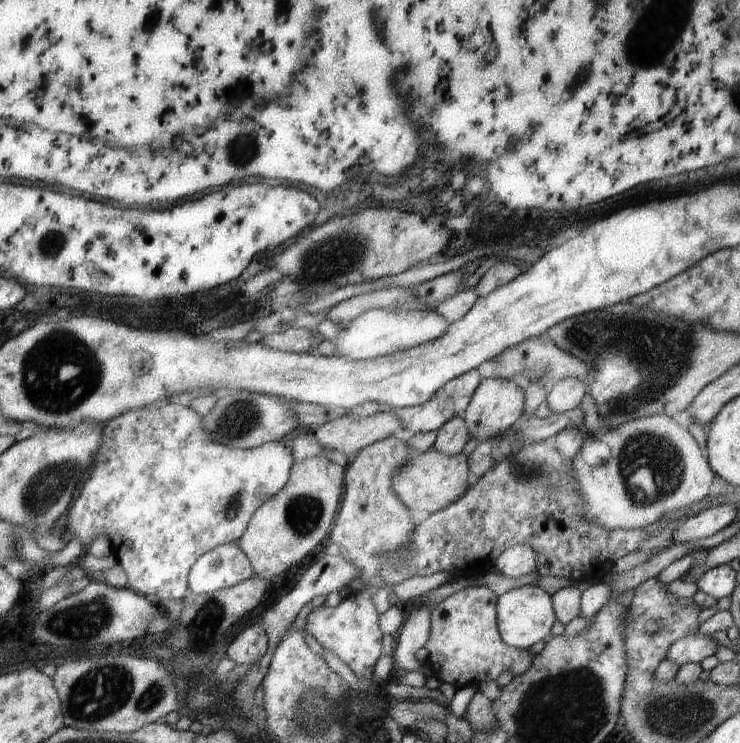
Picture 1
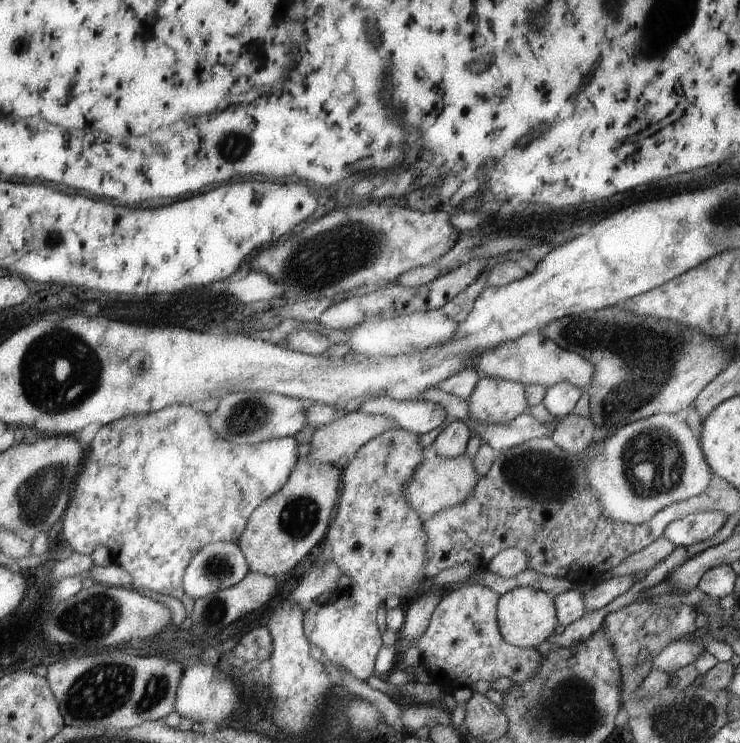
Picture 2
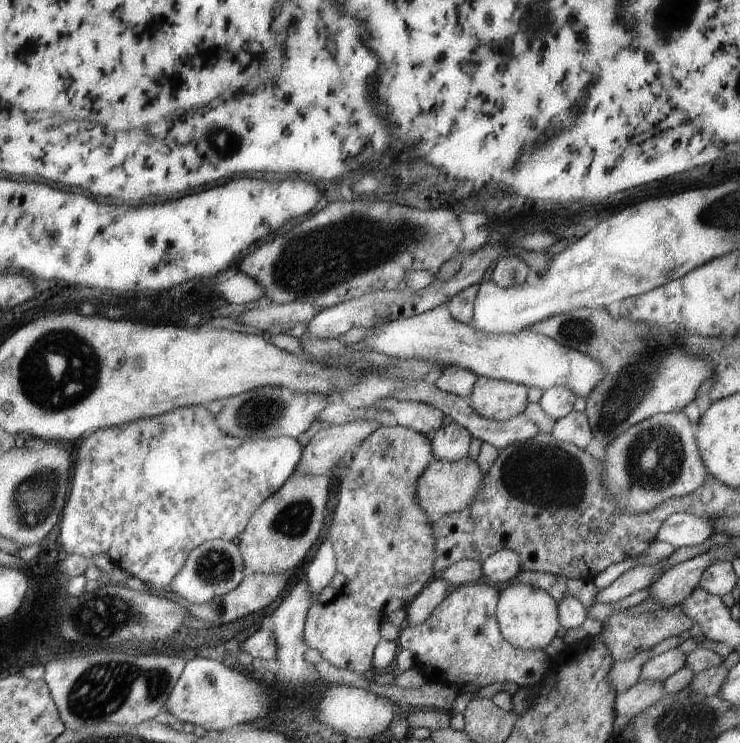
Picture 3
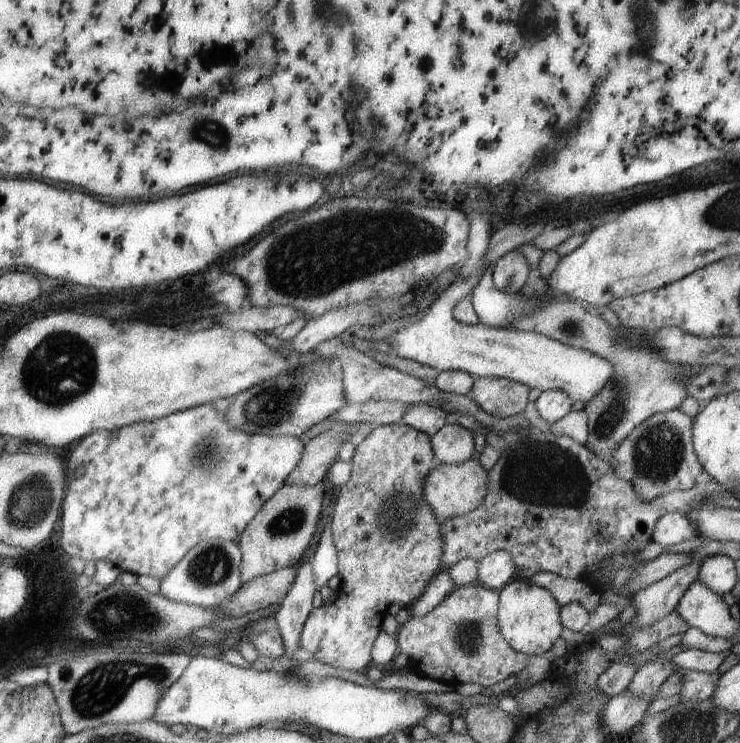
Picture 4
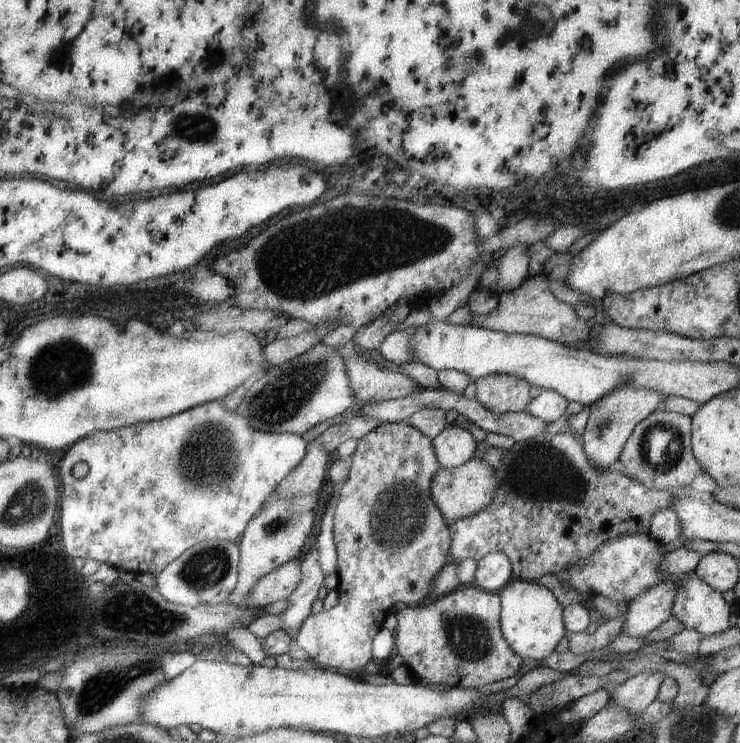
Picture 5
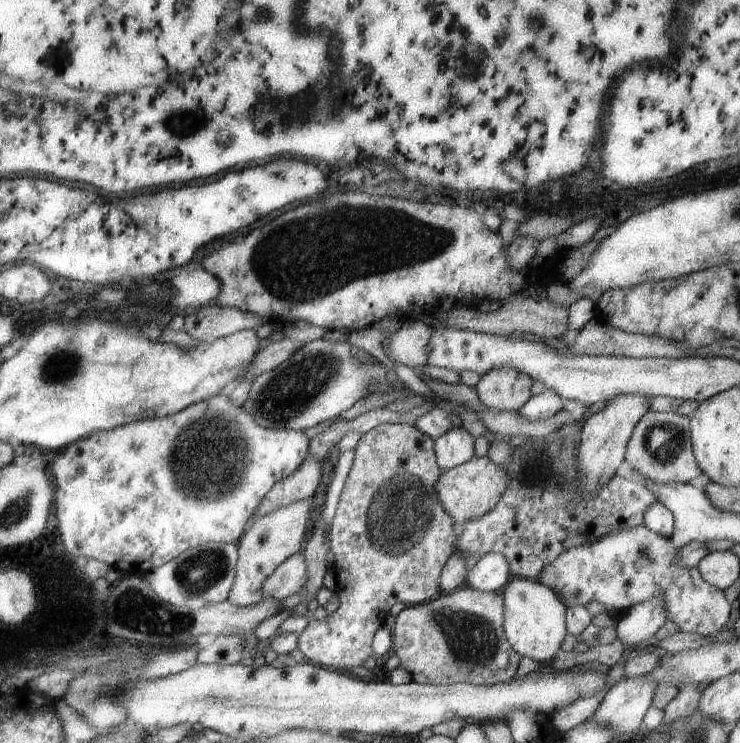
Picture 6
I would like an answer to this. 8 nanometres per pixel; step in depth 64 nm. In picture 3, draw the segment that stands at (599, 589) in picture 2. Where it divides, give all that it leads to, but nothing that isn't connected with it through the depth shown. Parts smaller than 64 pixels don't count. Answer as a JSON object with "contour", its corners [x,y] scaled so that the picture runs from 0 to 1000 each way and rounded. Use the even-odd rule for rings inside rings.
{"contour":[[[893,752],[884,759],[857,762],[836,774],[820,791],[807,795],[805,810],[827,813],[858,795],[874,793],[888,781],[901,752]]]}

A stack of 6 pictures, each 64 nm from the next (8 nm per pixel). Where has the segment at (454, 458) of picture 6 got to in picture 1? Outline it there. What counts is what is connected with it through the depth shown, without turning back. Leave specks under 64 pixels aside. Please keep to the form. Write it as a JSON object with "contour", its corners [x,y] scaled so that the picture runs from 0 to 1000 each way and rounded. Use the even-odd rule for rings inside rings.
{"contour":[[[620,557],[601,567],[589,580],[591,584],[584,599],[591,608],[604,614],[623,610],[626,600],[635,590],[628,567]]]}

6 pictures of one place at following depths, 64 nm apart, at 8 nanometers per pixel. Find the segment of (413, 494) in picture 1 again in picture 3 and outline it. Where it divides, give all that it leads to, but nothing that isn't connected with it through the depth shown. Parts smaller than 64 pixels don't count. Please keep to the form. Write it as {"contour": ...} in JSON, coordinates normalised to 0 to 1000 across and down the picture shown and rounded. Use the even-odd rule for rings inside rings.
{"contour":[[[631,612],[616,620],[586,616],[565,641],[559,670],[582,700],[596,700],[596,696],[622,688],[639,676],[654,641],[646,624]]]}

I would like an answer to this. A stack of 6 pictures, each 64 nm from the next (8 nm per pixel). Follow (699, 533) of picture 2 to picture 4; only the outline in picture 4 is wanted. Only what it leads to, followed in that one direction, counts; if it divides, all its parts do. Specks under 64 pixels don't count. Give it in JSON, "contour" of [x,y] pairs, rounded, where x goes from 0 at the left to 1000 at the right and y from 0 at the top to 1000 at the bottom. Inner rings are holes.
{"contour":[[[907,688],[886,697],[880,724],[882,729],[888,729],[895,735],[907,735],[916,729],[931,727],[942,721],[947,721],[938,713],[931,699],[926,693],[915,688]]]}

